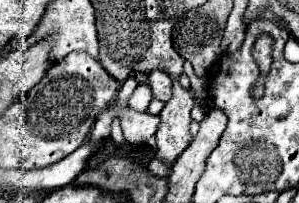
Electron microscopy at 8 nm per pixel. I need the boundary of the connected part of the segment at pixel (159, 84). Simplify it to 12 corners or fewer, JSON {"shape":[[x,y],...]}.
{"shape":[[161,70],[149,72],[153,98],[171,98],[171,78]]}

